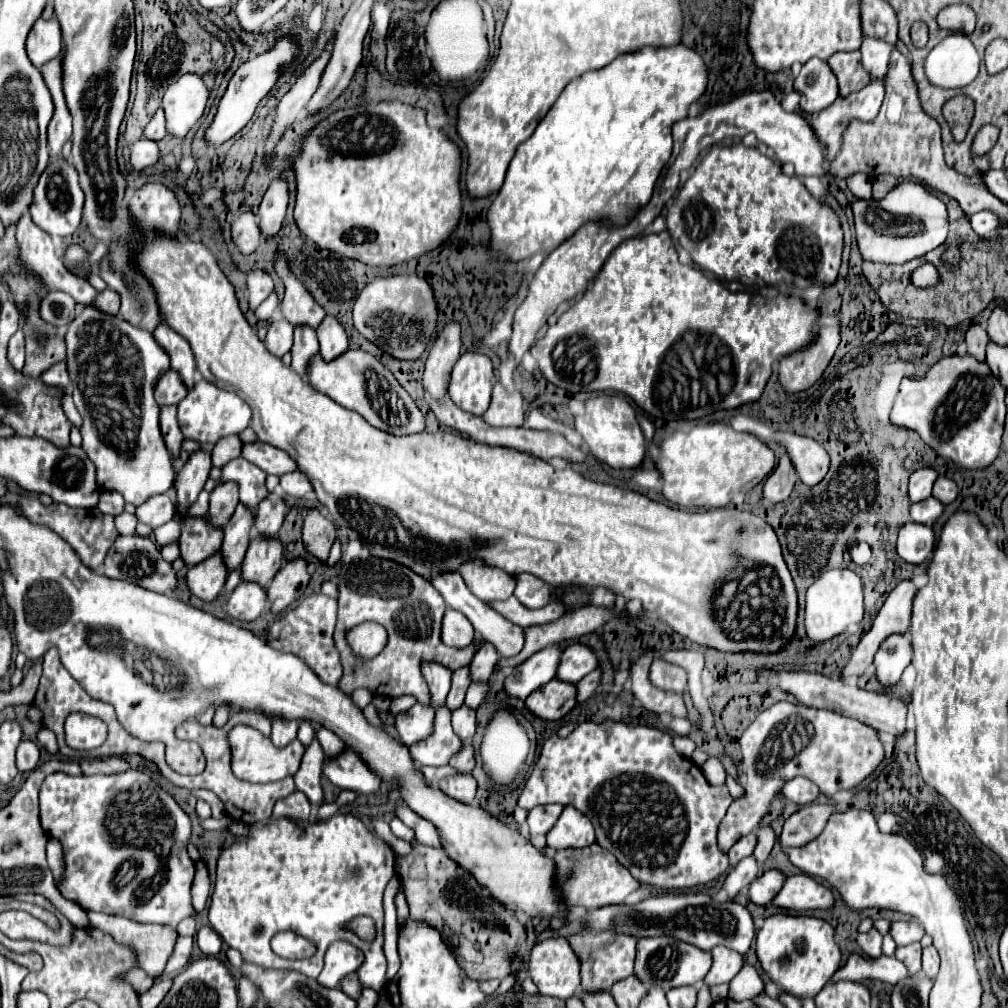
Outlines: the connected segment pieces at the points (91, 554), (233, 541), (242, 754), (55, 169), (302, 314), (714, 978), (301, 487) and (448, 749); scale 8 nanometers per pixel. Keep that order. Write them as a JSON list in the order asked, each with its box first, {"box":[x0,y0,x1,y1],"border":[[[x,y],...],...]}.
[{"box":[18,496,118,568],"border":[[[22,496],[18,500],[18,512],[28,518],[34,524],[46,526],[52,532],[56,532],[62,540],[66,540],[74,552],[80,556],[82,564],[86,564],[88,568],[98,568],[104,562],[104,556],[108,552],[108,548],[114,544],[118,532],[114,526],[114,516],[102,514],[96,508],[90,510],[80,510],[80,508],[70,508],[66,504],[52,504],[52,506],[44,506],[36,496]]]},{"box":[222,504,252,570],"border":[[[244,504],[236,506],[236,512],[224,526],[224,542],[222,542],[222,556],[230,570],[238,568],[246,556],[248,542],[252,534],[252,510],[244,508]]]},{"box":[228,724,304,783],"border":[[[238,724],[228,732],[228,744],[232,748],[232,772],[240,780],[249,780],[253,783],[279,781],[294,776],[300,768],[300,760],[304,754],[304,744],[300,744],[300,740],[292,740],[288,746],[276,748],[268,736],[248,728],[246,724]]]},{"box":[30,156,84,236],"border":[[[52,156],[48,168],[40,176],[34,190],[34,202],[30,206],[32,220],[50,236],[72,236],[80,226],[82,204],[84,204],[84,192],[78,184],[76,170],[64,158]]]},{"box":[274,248,326,328],"border":[[[280,248],[274,254],[274,268],[286,288],[284,300],[280,304],[282,316],[294,326],[308,324],[308,326],[316,328],[322,322],[322,318],[326,316],[326,312],[320,304],[316,304],[312,294],[306,292],[306,286],[300,282],[300,278],[290,270],[288,258],[284,256],[284,252]]]},{"box":[704,946,744,986],"border":[[[724,946],[712,948],[710,954],[712,954],[712,968],[706,974],[706,978],[704,978],[704,982],[708,986],[730,982],[738,974],[738,970],[742,968],[742,964],[744,964],[742,954],[732,952],[730,948],[724,948]]]},{"box":[280,472,312,498],"border":[[[288,472],[280,478],[280,486],[288,496],[298,496],[302,498],[306,492],[312,490],[308,478],[302,472]]]},{"box":[410,704,462,766],"border":[[[446,704],[436,708],[434,734],[410,748],[410,754],[422,766],[446,766],[450,758],[460,752],[462,740],[452,732],[450,710]]]}]

